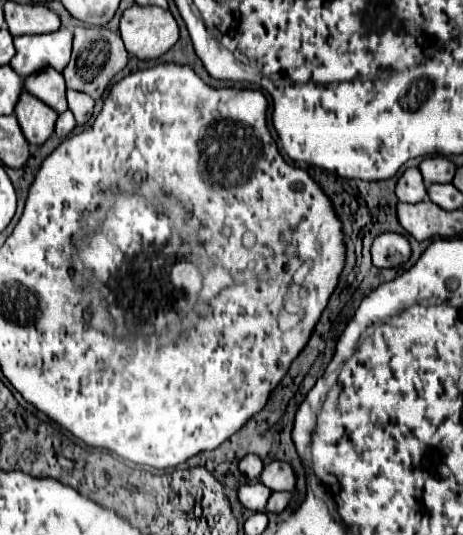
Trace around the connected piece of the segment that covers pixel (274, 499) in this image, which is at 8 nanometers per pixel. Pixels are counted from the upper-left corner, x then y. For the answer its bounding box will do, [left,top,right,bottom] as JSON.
[267,493,291,513]

